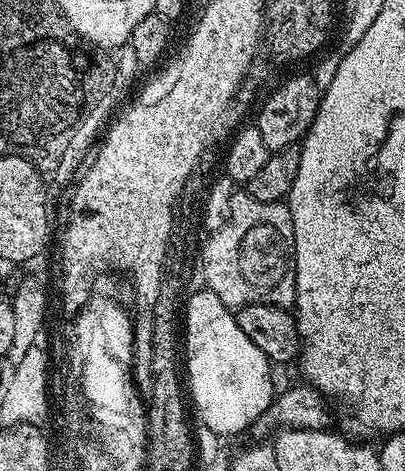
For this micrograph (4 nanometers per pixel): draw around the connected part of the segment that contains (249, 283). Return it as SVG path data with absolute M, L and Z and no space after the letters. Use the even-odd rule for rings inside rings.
M234 191L231 198L231 210L225 225L218 232L208 233L205 245L201 248L201 276L205 279L204 287L208 291L219 294L219 298L229 308L234 310L247 306L248 304L270 304L280 308L292 309L297 303L297 287L295 286L295 230L293 229L293 219L289 213L288 203L285 202L259 202L259 198L250 196L248 191Z

